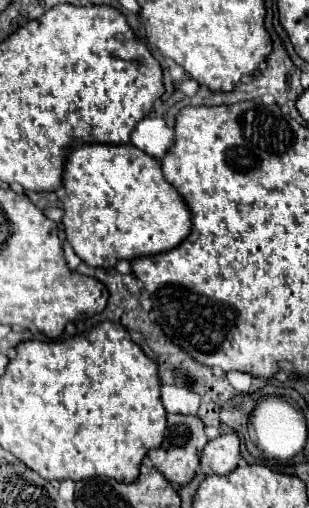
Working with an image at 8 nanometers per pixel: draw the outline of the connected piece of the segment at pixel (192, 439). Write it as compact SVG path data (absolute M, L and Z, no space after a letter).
M168 414L168 430L166 430L164 444L156 450L150 450L148 458L150 458L152 466L156 466L170 482L184 486L196 476L196 472L200 468L200 454L206 444L208 444L208 436L204 432L204 422L198 416Z

